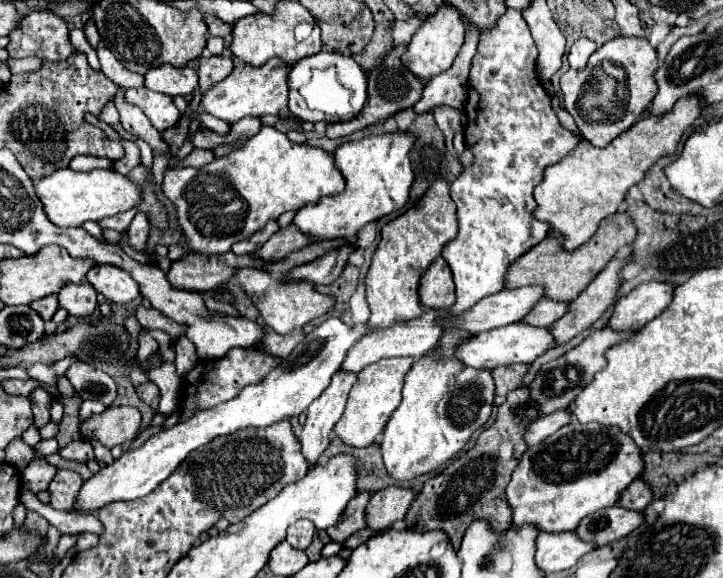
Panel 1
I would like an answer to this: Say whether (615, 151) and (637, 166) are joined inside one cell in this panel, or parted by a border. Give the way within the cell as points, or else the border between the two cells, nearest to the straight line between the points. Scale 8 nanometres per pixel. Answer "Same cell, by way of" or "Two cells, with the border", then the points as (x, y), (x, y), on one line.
Same cell, by way of (625, 159)

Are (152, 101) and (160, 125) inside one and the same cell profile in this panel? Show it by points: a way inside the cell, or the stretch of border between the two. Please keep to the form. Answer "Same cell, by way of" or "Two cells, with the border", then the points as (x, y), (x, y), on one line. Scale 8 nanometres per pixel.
Same cell, by way of (155, 113)

